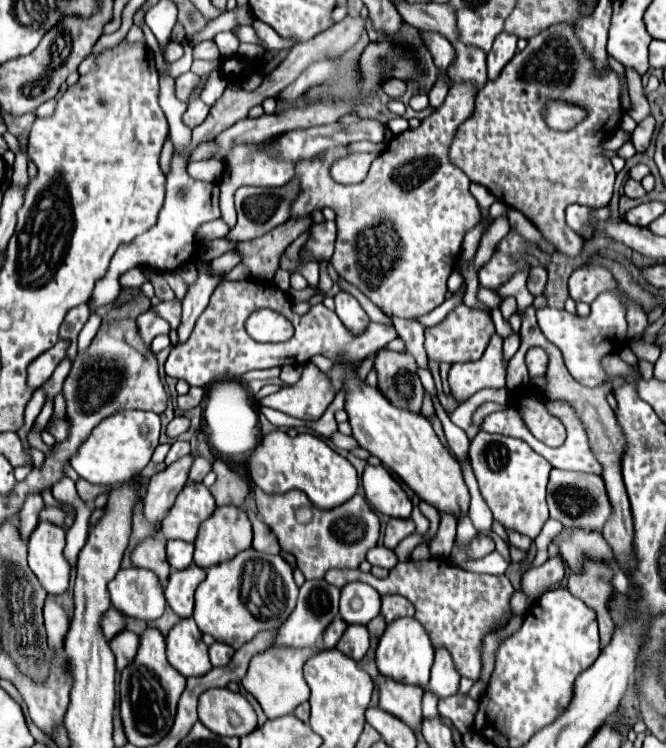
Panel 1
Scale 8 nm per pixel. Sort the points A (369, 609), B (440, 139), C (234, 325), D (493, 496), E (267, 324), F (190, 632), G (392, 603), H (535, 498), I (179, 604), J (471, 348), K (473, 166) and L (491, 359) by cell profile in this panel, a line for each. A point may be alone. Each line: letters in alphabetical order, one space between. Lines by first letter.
A
B
C
D H
E
F
G
I
J
K
L

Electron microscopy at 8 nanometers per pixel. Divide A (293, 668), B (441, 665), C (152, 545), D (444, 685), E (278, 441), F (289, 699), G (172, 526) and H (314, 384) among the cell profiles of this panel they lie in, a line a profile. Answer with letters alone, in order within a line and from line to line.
A F
B D
C
E
G
H

